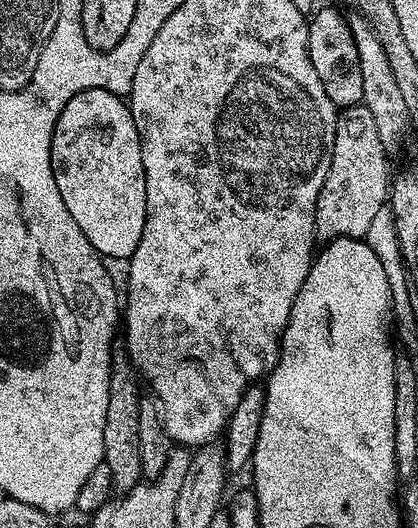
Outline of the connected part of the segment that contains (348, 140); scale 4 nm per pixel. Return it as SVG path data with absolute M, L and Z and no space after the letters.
M359 104L343 109L337 115L331 164L315 206L317 239L365 237L375 213L387 203L390 196L386 157L374 116L369 109Z

